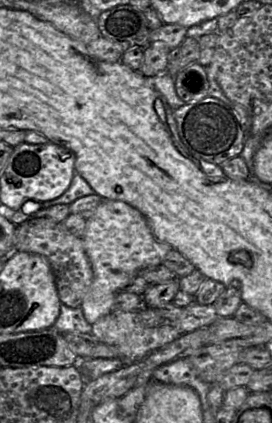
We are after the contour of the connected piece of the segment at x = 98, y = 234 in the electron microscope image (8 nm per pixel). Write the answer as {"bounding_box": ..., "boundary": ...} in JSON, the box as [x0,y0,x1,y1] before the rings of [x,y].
{"bounding_box":[80,199,172,325],"boundary":[[[103,199],[101,201],[94,214],[87,219],[82,239],[92,266],[93,281],[80,307],[86,321],[91,325],[114,310],[116,295],[124,291],[133,278],[145,268],[161,265],[168,252],[172,249],[170,245],[155,238],[145,217],[137,209],[118,200]]]}

